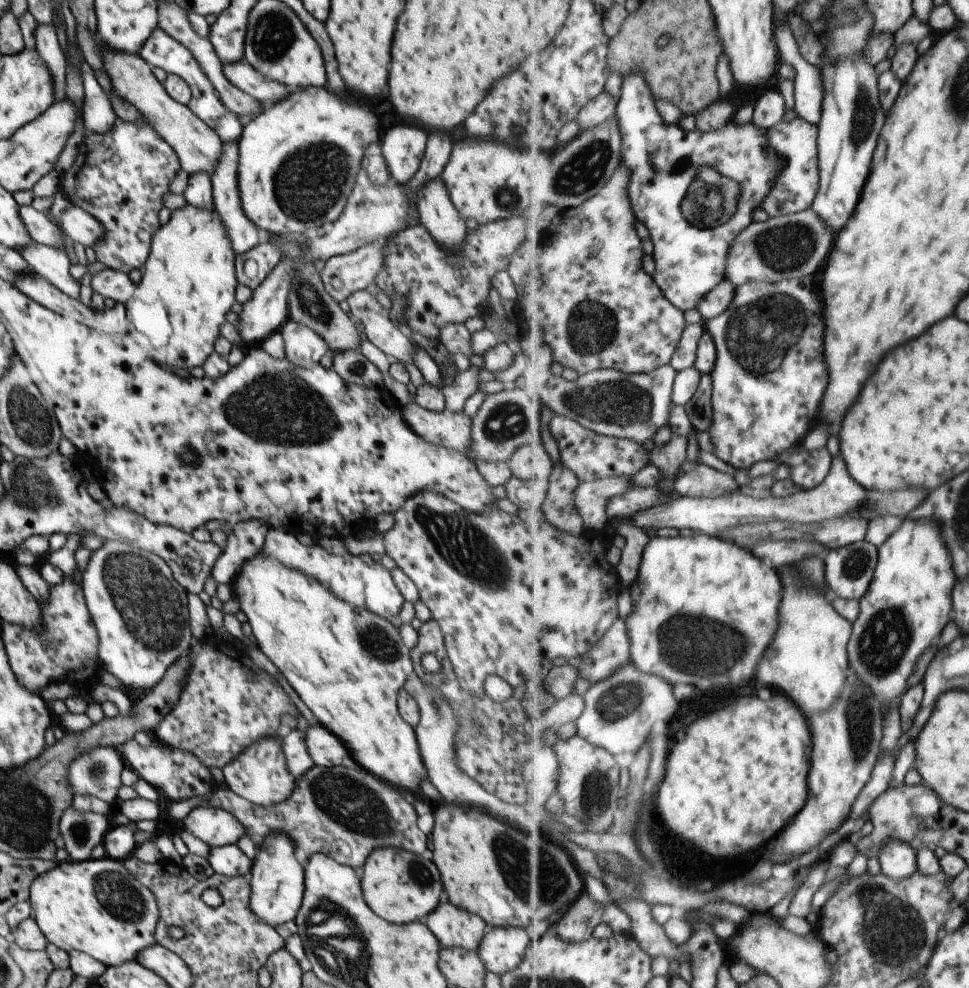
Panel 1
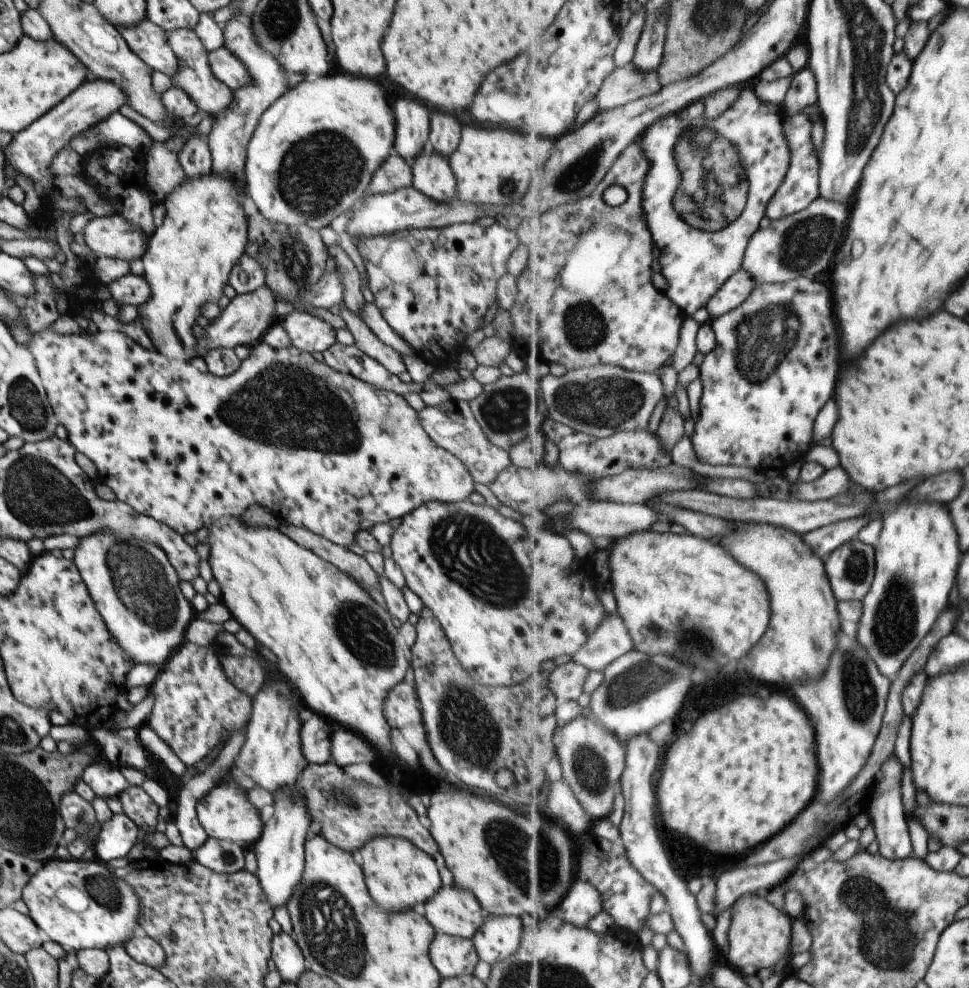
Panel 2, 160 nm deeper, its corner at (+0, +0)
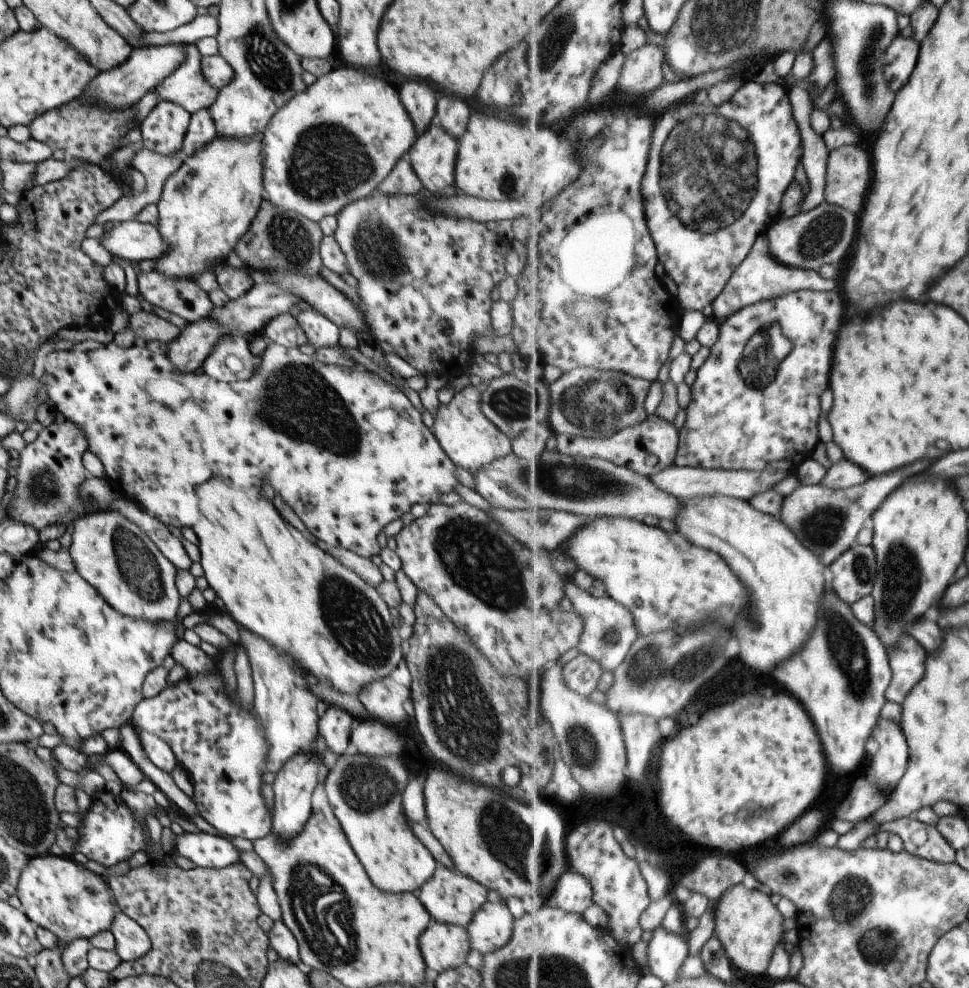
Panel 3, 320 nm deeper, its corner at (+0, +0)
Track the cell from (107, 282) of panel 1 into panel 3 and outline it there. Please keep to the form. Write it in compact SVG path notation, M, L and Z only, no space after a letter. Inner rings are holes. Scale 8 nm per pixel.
M149 271L136 275L138 294L149 302L152 307L159 307L176 316L181 316L188 323L196 323L205 319L208 312L213 308L207 298L207 293L199 290L191 279L168 279L157 271Z

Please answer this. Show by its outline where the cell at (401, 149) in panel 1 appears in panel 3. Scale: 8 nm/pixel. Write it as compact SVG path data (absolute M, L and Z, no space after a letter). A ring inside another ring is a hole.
M409 80L399 92L401 104L412 120L417 134L423 132L434 122L435 90L419 80Z

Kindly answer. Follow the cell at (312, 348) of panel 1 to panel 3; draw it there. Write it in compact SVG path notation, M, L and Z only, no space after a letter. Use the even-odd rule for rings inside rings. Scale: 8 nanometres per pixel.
M315 309L300 311L296 316L300 329L305 333L308 344L319 347L332 347L338 342L339 328Z

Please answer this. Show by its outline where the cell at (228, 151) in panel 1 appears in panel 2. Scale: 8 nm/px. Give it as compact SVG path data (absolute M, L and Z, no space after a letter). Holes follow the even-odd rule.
M231 18L222 28L222 32L223 47L231 54L235 54L237 60L243 62L251 80L247 86L241 86L241 88L237 88L237 91L233 91L233 102L225 110L211 115L213 124L211 124L211 130L205 138L213 174L221 174L221 176L237 180L239 184L244 184L243 174L247 142L249 142L259 116L288 90L287 73L275 62L275 58L269 52L261 50L261 46L255 42L250 22L245 24L245 22L239 22L237 18Z

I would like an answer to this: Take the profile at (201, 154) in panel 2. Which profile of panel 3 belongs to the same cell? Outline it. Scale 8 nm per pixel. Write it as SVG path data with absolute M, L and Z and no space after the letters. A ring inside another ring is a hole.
M199 109L190 114L185 136L182 138L181 155L192 155L198 148L204 147L213 137L216 128L209 109Z

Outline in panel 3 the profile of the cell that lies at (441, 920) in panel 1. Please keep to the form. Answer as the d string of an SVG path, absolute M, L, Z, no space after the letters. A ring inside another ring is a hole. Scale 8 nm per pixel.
M436 864L432 875L418 888L415 895L433 921L465 928L473 913L487 900L487 892L488 890L482 884L471 877Z

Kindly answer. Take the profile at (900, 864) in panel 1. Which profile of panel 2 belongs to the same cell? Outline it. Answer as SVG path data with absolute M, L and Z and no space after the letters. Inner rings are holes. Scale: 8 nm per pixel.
M894 754L886 764L883 764L881 778L875 781L875 792L871 793L865 800L865 807L870 811L872 824L876 832L876 839L880 846L879 853L889 860L905 860L914 855L914 849L906 818L901 784L903 784L903 764Z

